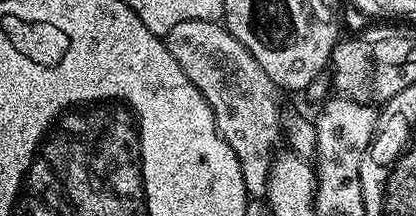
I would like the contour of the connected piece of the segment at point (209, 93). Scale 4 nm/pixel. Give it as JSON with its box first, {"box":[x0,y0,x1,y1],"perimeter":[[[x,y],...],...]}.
{"box":[165,16,283,199],"perimeter":[[[194,16],[189,20],[181,20],[181,24],[173,24],[173,28],[169,28],[165,41],[173,60],[177,60],[177,64],[181,64],[181,72],[185,72],[185,76],[189,76],[189,80],[195,85],[197,92],[201,92],[201,96],[209,104],[215,126],[225,140],[225,144],[229,144],[229,148],[233,148],[248,195],[252,199],[262,199],[267,193],[271,164],[277,157],[275,145],[281,142],[283,114],[281,109],[279,110],[280,87],[276,86],[273,80],[269,80],[265,68],[261,68],[261,64],[257,64],[257,60],[245,48],[245,44],[241,44],[241,40],[237,40],[227,31],[226,25],[220,24],[218,21]]]}

